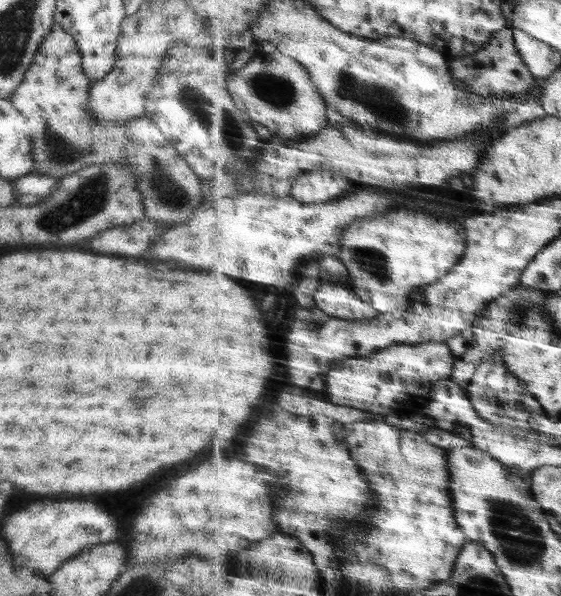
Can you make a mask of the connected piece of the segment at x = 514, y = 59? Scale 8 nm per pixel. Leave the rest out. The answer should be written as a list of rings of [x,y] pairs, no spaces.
[[[512,27],[497,31],[494,39],[476,54],[451,58],[449,67],[452,67],[453,78],[463,85],[465,93],[481,99],[502,99],[510,93],[520,94],[539,80],[522,59]]]

